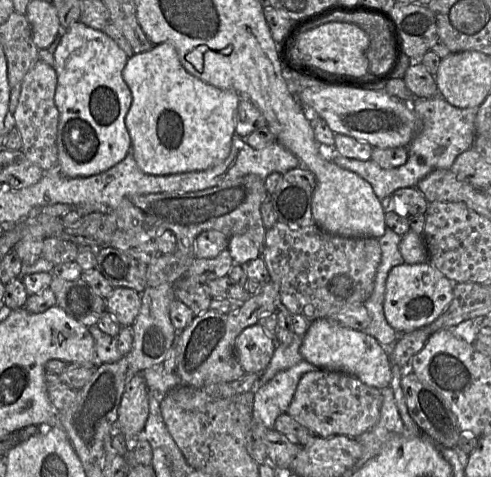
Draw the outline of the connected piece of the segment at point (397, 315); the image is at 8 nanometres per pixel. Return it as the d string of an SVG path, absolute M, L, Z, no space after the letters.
M429 262L393 267L386 280L384 315L397 333L410 333L436 321L453 299L453 283Z

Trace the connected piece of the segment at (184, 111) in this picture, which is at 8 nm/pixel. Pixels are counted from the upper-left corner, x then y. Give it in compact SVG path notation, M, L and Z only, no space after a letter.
M168 42L154 45L150 50L135 53L128 58L122 71L122 77L132 94L132 103L125 117L125 125L131 138L132 154L140 169L151 175L170 175L184 172L202 171L223 162L231 151L232 138L235 135L236 113L240 96L232 91L215 87L188 73L179 61L174 46Z

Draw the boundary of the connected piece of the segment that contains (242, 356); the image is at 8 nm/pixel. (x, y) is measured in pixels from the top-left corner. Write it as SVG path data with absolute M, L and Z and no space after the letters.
M259 324L245 328L235 341L236 356L246 373L262 373L275 349L273 340Z

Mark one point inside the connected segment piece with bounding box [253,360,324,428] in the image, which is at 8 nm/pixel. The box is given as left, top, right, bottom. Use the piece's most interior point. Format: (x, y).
(273, 398)

